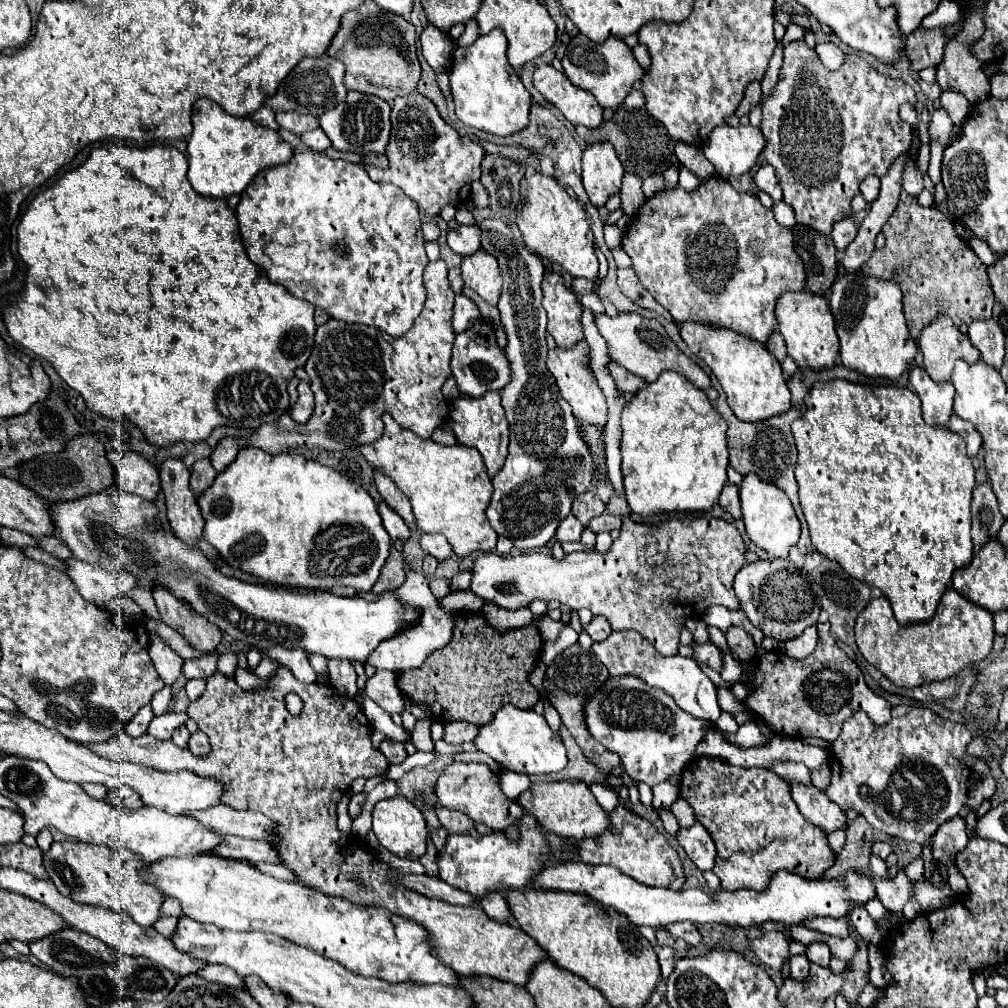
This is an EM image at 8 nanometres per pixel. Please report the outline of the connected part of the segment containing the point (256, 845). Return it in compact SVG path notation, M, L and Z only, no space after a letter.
M226 836L224 838L224 844L218 846L216 854L222 856L222 858L246 860L250 864L256 864L256 862L280 864L278 852L276 852L276 848L270 842L246 840L246 838L238 838L238 836Z

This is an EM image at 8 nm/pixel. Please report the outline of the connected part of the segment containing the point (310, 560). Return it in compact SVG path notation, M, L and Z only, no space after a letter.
M252 446L240 448L236 460L220 472L212 488L198 498L198 506L206 522L204 540L210 542L230 566L256 574L274 584L314 590L332 586L370 590L378 580L392 546L372 496L348 476L342 476L340 472L300 454L268 454Z

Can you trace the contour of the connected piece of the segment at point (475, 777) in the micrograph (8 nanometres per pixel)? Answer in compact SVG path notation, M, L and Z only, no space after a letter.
M452 762L450 766L446 766L442 770L434 790L436 790L436 796L438 796L438 804L442 804L446 808L460 810L466 816L470 816L472 820L490 826L492 830L504 830L504 828L512 826L524 814L524 810L518 804L518 800L510 800L502 792L500 774L492 772L486 764Z

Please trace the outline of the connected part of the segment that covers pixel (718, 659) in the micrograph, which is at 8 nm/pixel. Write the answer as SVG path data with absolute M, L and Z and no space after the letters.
M692 642L690 646L694 648L694 660L696 660L696 662L708 664L708 666L710 666L712 670L716 670L716 672L722 670L722 654L720 654L720 650L718 650L714 644L710 644L710 642L706 642L706 644L696 644L696 642Z

